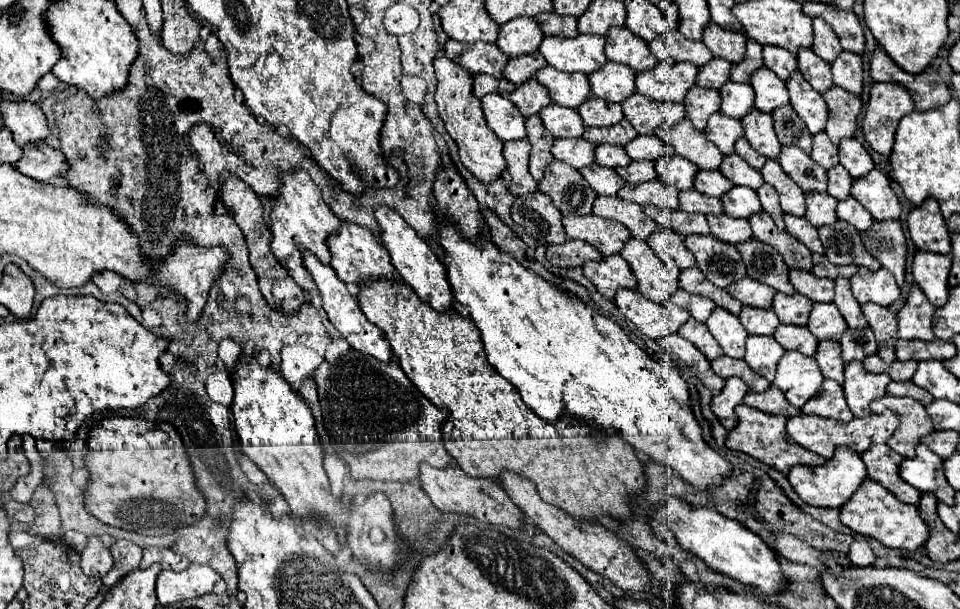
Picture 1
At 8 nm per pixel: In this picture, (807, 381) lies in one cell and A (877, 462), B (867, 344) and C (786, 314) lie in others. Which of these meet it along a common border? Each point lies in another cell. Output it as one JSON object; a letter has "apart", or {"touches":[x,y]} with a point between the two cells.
{"A":"apart","B":"apart","C":"apart"}

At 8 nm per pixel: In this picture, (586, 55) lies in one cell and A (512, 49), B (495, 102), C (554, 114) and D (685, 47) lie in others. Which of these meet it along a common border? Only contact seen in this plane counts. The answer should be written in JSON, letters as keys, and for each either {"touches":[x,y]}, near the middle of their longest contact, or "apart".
{"A":{"touches":[541,43]},"B":"apart","C":"apart","D":"apart"}

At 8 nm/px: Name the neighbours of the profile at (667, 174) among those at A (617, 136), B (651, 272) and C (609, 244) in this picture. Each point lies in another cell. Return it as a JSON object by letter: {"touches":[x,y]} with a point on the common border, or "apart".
{"A":"apart","B":"apart","C":"apart"}

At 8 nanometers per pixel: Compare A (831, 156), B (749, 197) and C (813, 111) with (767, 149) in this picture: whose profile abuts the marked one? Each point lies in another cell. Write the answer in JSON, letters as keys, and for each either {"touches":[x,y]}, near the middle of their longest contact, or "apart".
{"A":"apart","B":"apart","C":"apart"}

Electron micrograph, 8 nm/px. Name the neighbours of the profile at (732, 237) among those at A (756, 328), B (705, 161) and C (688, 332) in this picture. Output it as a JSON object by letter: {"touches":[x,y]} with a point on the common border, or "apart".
{"A":"apart","B":"apart","C":"apart"}

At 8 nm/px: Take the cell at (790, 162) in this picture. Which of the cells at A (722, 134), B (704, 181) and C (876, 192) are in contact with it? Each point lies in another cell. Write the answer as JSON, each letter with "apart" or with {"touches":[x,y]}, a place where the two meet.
{"A":"apart","B":"apart","C":"apart"}

